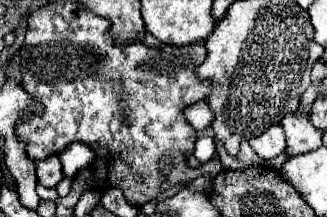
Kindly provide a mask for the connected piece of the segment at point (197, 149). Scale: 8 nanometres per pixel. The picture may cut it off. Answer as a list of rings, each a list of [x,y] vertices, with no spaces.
[[[201,136],[195,142],[193,155],[199,162],[209,162],[215,154],[215,140],[211,136]]]

